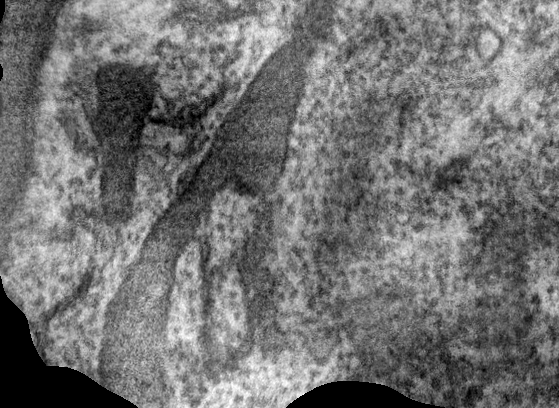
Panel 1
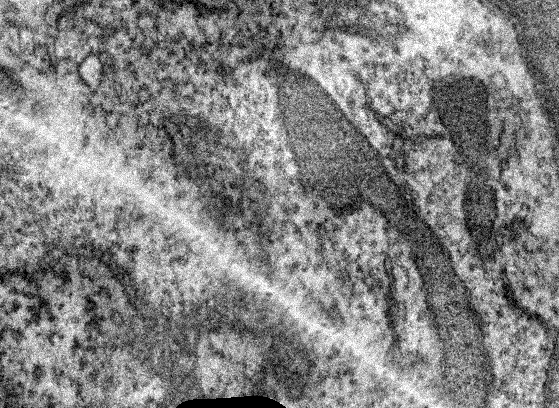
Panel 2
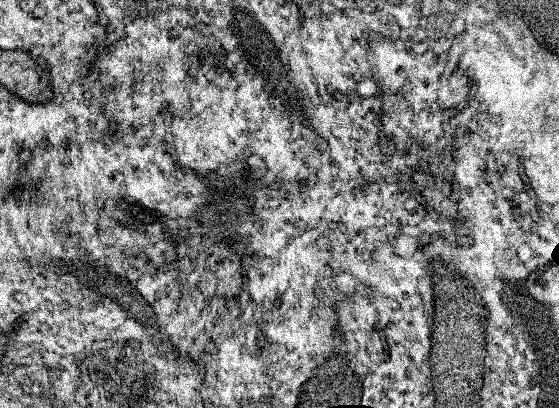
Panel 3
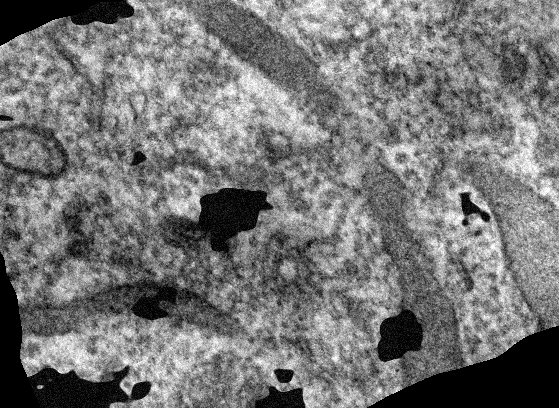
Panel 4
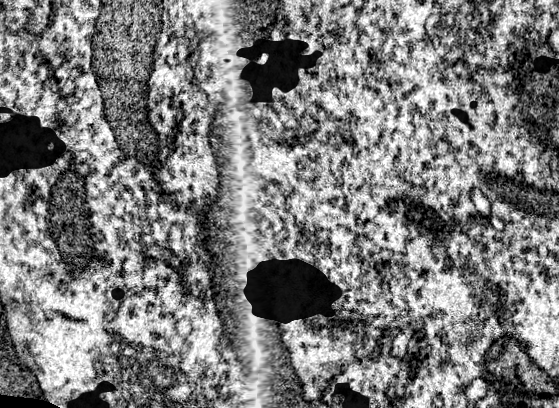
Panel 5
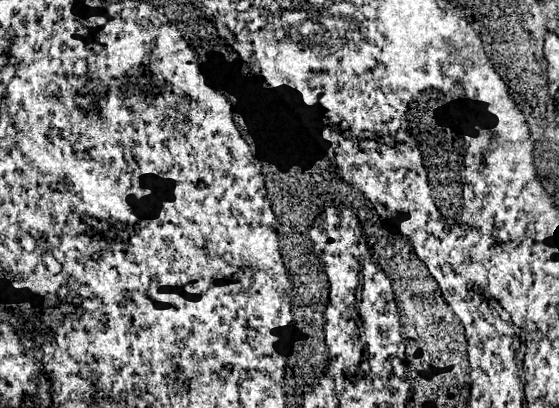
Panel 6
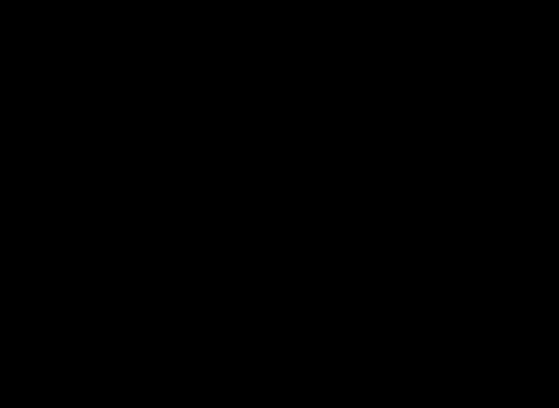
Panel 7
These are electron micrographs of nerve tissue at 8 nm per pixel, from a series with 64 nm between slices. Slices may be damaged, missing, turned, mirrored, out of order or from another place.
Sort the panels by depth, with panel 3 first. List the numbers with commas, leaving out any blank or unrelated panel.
3, 4, 5, 6, 1, 2

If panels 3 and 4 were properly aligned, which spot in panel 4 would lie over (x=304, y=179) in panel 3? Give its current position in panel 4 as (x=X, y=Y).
(x=328, y=141)

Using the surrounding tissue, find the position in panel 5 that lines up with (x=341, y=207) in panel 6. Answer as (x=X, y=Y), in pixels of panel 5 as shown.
(x=185, y=193)

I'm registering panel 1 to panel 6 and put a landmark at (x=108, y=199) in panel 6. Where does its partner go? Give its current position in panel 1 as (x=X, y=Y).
(x=434, y=146)

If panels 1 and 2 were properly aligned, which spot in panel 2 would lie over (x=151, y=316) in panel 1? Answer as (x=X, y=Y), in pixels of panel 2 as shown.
(x=444, y=325)

